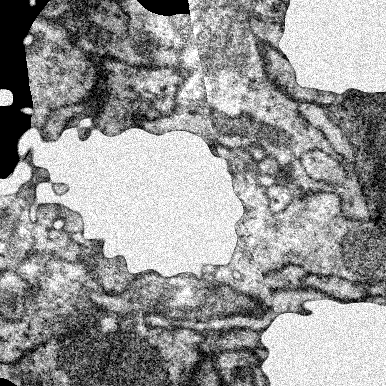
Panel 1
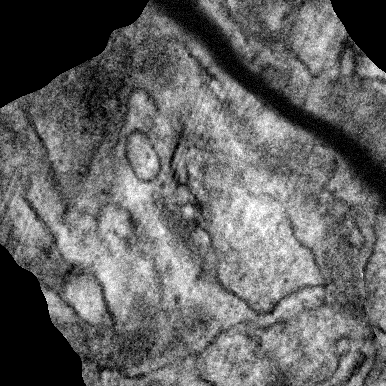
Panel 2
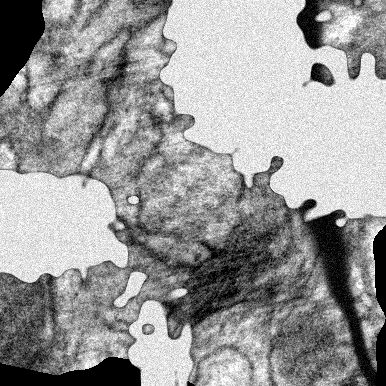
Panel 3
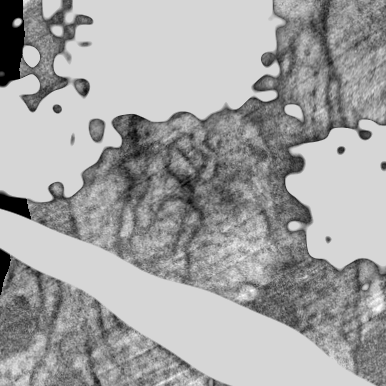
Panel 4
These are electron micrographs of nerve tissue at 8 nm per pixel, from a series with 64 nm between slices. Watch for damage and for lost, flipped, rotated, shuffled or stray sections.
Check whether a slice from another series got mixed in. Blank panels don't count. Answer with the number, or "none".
none

